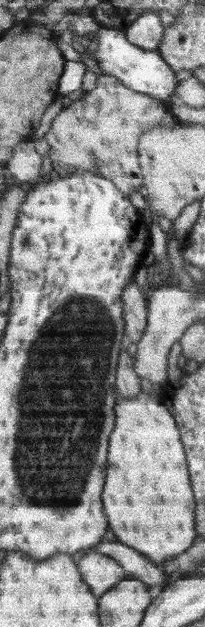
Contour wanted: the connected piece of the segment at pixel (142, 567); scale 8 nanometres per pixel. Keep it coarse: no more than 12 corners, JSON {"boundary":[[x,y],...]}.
{"boundary":[[104,541],[95,552],[111,556],[129,576],[136,576],[149,586],[183,578],[174,575],[136,549],[119,541]]}

